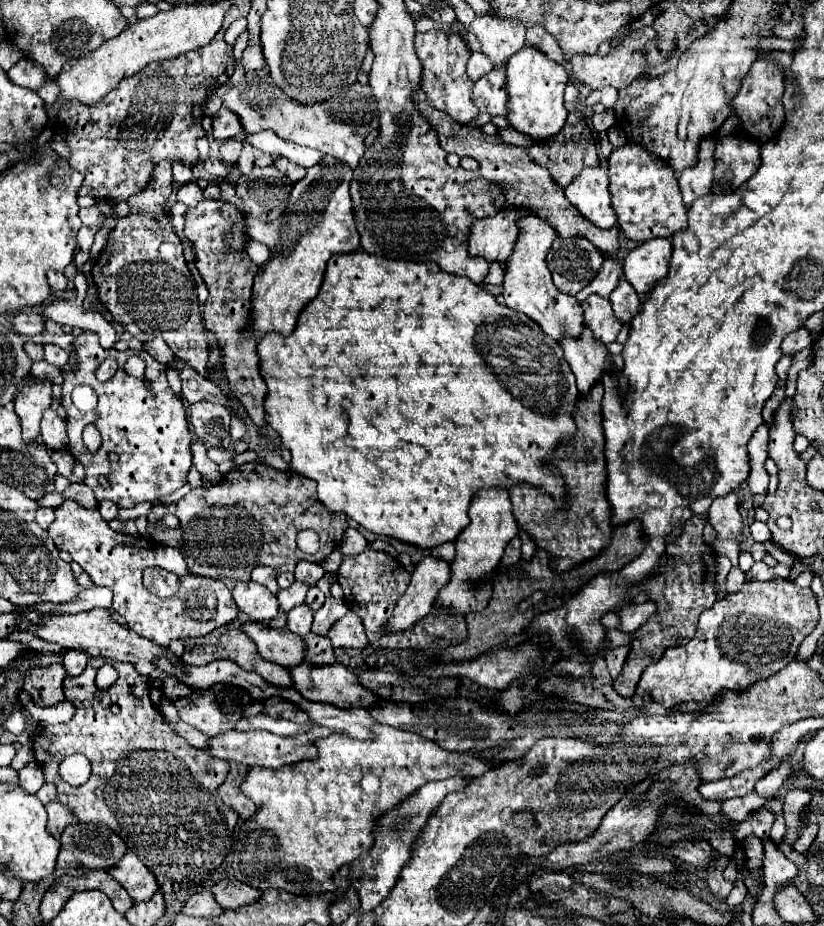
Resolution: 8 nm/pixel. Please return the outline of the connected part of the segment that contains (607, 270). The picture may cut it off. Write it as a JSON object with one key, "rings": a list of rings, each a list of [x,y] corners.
{"rings":[[[606,258],[604,264],[602,264],[602,268],[600,268],[600,272],[598,272],[598,276],[592,280],[592,284],[588,284],[588,288],[584,288],[582,292],[578,292],[576,298],[580,302],[584,302],[586,296],[590,296],[590,294],[600,294],[600,296],[608,298],[610,292],[616,288],[616,284],[620,282],[622,276],[624,276],[622,262],[616,260],[616,258]]]}

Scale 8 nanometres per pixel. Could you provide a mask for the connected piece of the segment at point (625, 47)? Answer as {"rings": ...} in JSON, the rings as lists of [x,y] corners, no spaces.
{"rings":[[[646,26],[642,30],[638,30],[634,36],[626,38],[618,48],[612,48],[608,56],[588,56],[588,54],[578,54],[572,56],[570,64],[572,64],[572,74],[578,82],[590,86],[592,90],[596,88],[606,88],[606,86],[614,86],[614,88],[624,88],[628,86],[636,76],[646,76],[648,72],[648,58],[646,58],[646,50],[644,46],[648,42],[656,40],[656,30],[652,26]]]}

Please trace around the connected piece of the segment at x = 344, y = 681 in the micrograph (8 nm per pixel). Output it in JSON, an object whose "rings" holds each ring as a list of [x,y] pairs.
{"rings":[[[302,660],[300,664],[288,668],[292,680],[294,680],[294,688],[306,698],[306,700],[312,700],[312,702],[326,702],[326,704],[334,704],[338,708],[348,708],[348,706],[368,706],[368,704],[374,704],[376,700],[380,700],[376,694],[368,692],[358,676],[348,670],[346,666],[342,666],[340,662],[334,662],[334,664],[310,664],[308,660]]]}

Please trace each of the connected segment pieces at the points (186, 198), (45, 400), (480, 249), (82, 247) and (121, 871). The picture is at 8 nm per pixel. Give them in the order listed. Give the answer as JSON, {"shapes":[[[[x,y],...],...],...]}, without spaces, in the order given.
{"shapes":[[[[196,182],[182,184],[182,186],[178,188],[176,198],[178,198],[180,202],[184,202],[188,208],[192,208],[192,206],[196,206],[196,204],[202,200],[202,188],[200,188]]],[[[32,378],[34,386],[26,386],[14,398],[14,410],[22,422],[22,436],[26,442],[34,442],[40,436],[40,422],[52,400],[52,384]]],[[[506,208],[492,218],[478,220],[470,228],[470,256],[482,256],[488,262],[504,264],[512,254],[518,238],[516,220],[524,214],[524,208]]],[[[90,226],[90,228],[82,228],[78,232],[78,246],[76,246],[76,252],[88,252],[92,242],[94,242],[94,234],[100,226]]],[[[126,852],[120,862],[116,862],[112,868],[106,870],[122,888],[132,896],[134,902],[150,900],[152,894],[158,890],[156,878],[152,872],[142,864],[142,860],[134,852]]]]}

